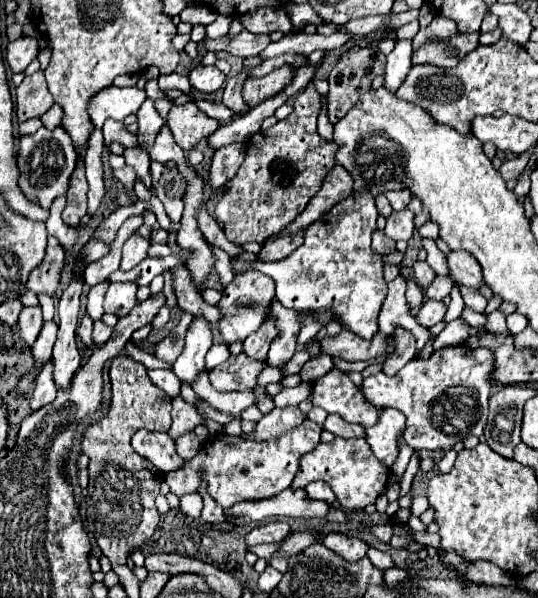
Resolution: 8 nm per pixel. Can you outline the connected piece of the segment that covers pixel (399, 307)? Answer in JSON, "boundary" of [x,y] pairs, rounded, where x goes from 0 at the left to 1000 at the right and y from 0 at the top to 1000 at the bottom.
{"boundary":[[[745,460],[734,463],[734,470],[723,473],[723,487],[716,493],[708,523],[704,523],[704,554],[727,560],[738,547],[749,547],[768,557],[777,574],[773,579],[775,594],[797,570],[797,554],[784,547],[771,535],[770,527],[760,520],[757,500],[753,500],[753,487],[757,487],[757,473],[749,470]]]}

